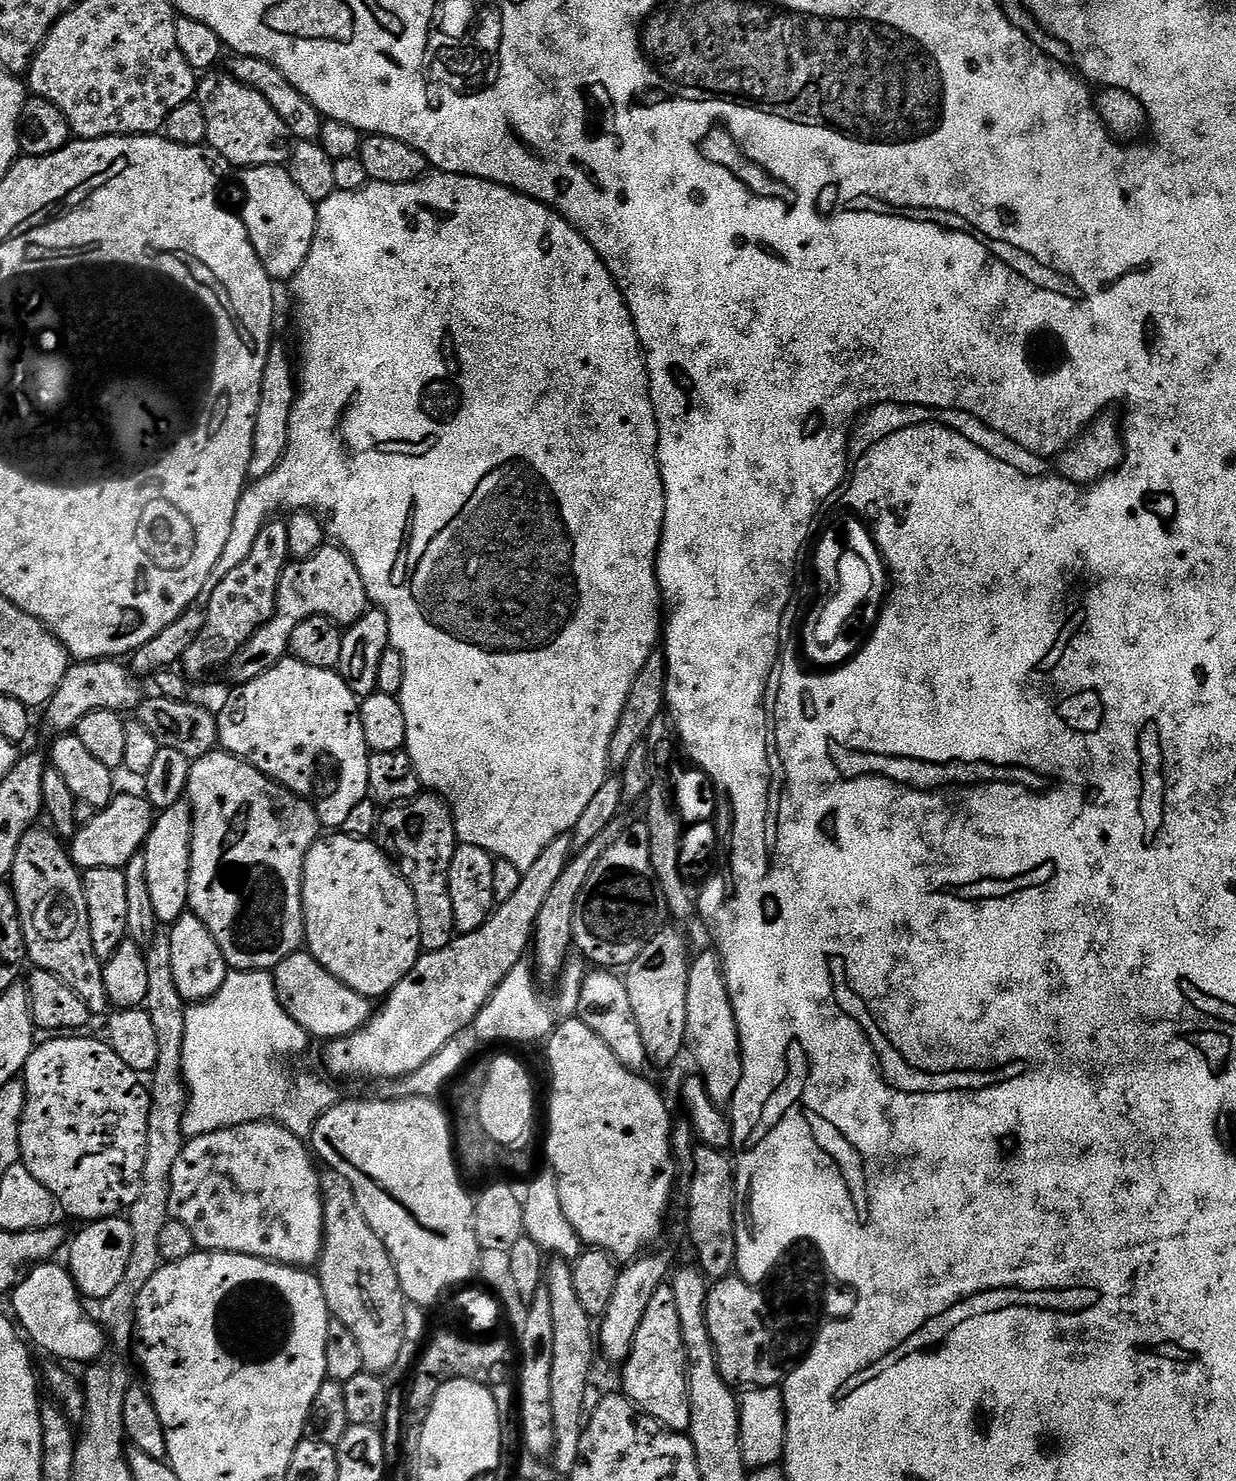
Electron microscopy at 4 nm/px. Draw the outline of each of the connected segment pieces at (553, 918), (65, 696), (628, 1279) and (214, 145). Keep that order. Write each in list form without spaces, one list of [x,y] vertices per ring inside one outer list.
[[[615,827],[608,828],[602,834],[595,836],[585,848],[579,849],[569,859],[558,882],[554,882],[550,894],[546,897],[546,902],[542,902],[542,910],[538,910],[530,945],[530,956],[536,959],[534,972],[541,981],[542,979],[555,981],[569,963],[568,951],[571,953],[574,948],[572,931],[574,930],[574,906],[578,902],[578,894],[582,894],[582,886],[586,886],[586,878],[590,870],[594,870],[598,858],[602,858],[604,851],[610,847],[613,840],[617,839],[618,832],[616,831]]]
[[[116,658],[73,663],[66,678],[62,678],[58,690],[54,690],[54,698],[50,698],[46,706],[48,724],[53,728],[53,733],[68,734],[75,729],[83,716],[94,710],[110,710],[121,714],[135,713],[140,703],[146,699],[146,691],[144,692],[140,682],[141,677],[136,675],[127,663]]]
[[[651,1252],[641,1254],[621,1267],[618,1282],[614,1285],[614,1294],[610,1297],[610,1306],[606,1306],[604,1313],[598,1317],[599,1355],[604,1355],[616,1366],[623,1365],[627,1360],[634,1346],[634,1334],[638,1326],[642,1326],[642,1314],[646,1314],[646,1306],[650,1298],[654,1298],[654,1290],[661,1288],[674,1268],[674,1263],[666,1253]]]
[[[212,70],[197,83],[194,98],[206,114],[206,144],[215,155],[217,152],[240,170],[267,164],[287,165],[292,157],[292,131],[258,90],[246,86],[227,70]]]

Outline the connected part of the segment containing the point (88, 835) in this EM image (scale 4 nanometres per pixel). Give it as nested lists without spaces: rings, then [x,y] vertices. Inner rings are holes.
[[[113,795],[105,808],[99,809],[90,822],[77,827],[76,837],[70,843],[70,855],[77,868],[87,870],[98,866],[123,868],[143,849],[152,829],[154,809],[143,795]]]

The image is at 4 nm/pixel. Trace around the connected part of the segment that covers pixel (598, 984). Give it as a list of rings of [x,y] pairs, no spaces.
[[[612,970],[592,971],[585,975],[580,987],[578,1002],[574,1009],[575,1015],[583,1024],[590,1026],[590,1030],[594,1030],[594,1034],[598,1034],[598,1038],[602,1038],[602,1042],[606,1042],[606,1046],[610,1046],[614,1058],[618,1058],[618,1062],[622,1062],[622,1066],[633,1070],[643,1069],[648,1064],[648,1055],[645,1047],[642,1046],[638,1026],[632,1017],[630,994],[626,994],[623,979]]]

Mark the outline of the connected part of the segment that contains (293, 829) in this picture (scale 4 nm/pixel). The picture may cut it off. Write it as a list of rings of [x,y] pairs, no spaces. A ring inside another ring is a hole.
[[[217,750],[206,754],[202,758],[192,761],[186,803],[192,809],[192,849],[190,850],[190,884],[188,886],[188,908],[214,934],[214,942],[222,950],[229,969],[238,972],[262,972],[274,970],[290,954],[301,951],[304,939],[304,907],[302,906],[302,886],[304,885],[304,863],[306,854],[311,850],[322,832],[320,819],[316,816],[313,801],[303,795],[291,792],[289,788],[283,788],[269,776],[261,774],[257,768],[250,766],[244,760],[230,755],[229,752]]]

